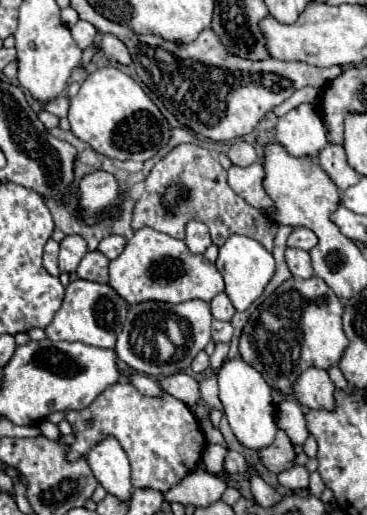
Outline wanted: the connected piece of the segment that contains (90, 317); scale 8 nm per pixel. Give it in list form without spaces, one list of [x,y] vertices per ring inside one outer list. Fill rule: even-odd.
[[[72,280],[66,286],[66,296],[62,300],[60,310],[54,320],[44,328],[50,340],[66,340],[66,342],[82,342],[96,348],[114,348],[118,332],[126,320],[128,304],[110,288],[108,284],[90,282],[90,280]]]

